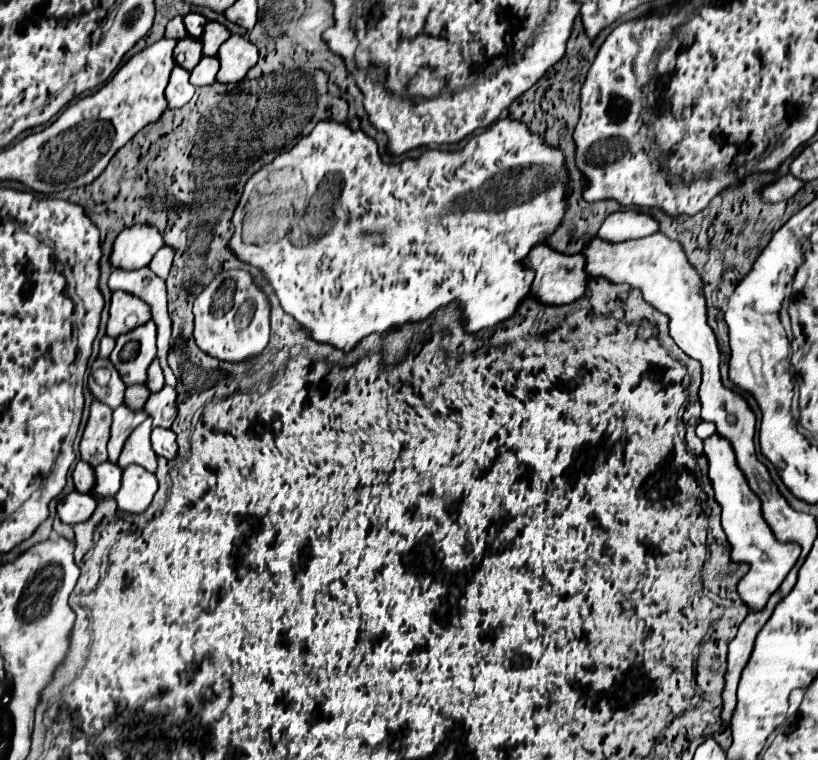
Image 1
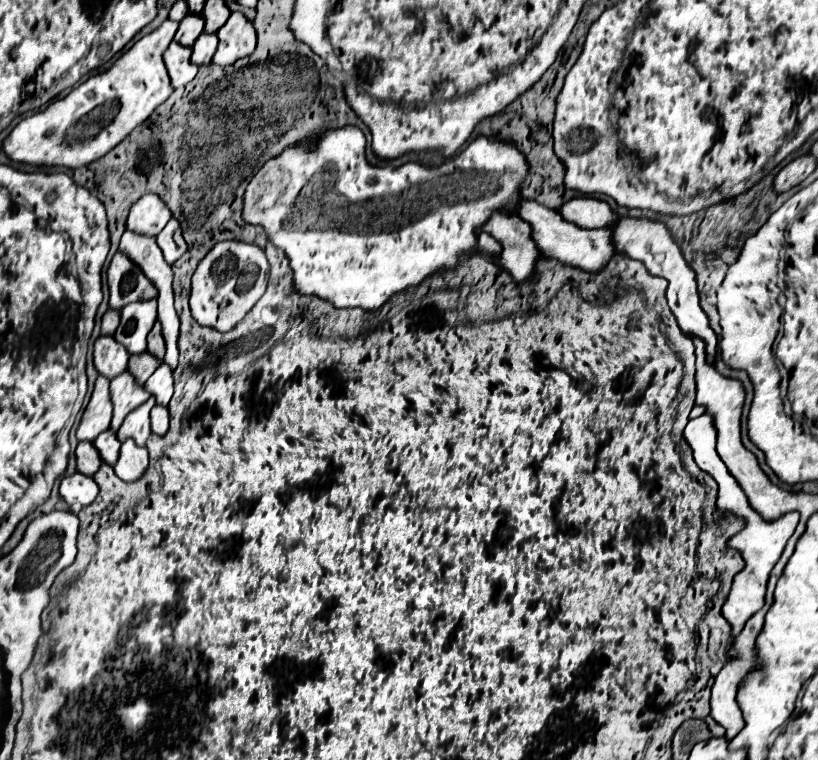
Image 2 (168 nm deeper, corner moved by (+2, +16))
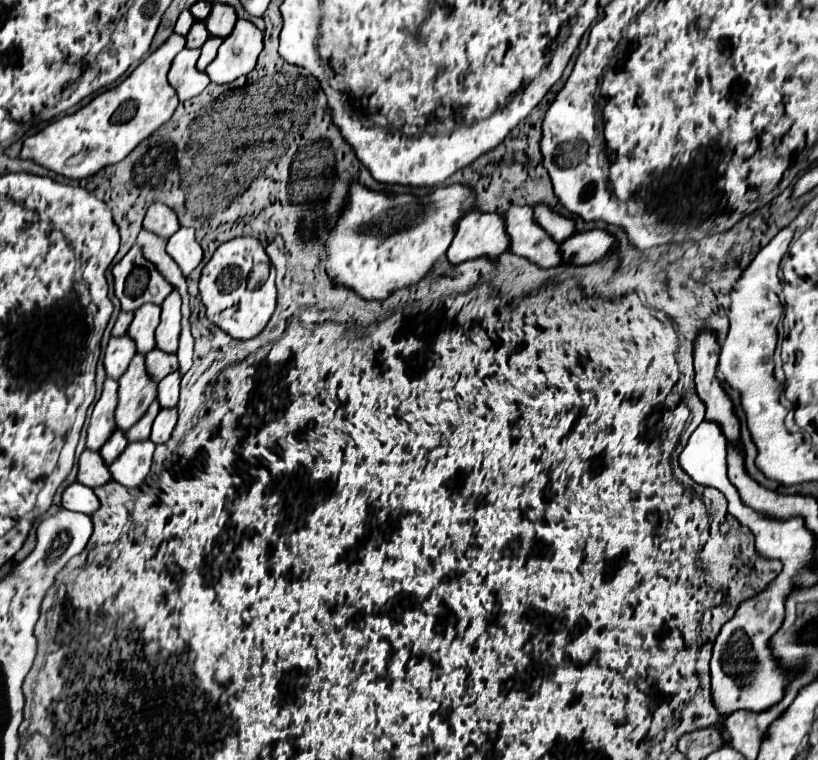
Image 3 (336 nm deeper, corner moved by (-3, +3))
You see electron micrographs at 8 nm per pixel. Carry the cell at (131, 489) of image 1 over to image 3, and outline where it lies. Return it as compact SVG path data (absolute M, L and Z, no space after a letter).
M135 441L125 447L125 451L109 465L113 479L125 487L139 487L151 467L151 457L155 451L153 441Z

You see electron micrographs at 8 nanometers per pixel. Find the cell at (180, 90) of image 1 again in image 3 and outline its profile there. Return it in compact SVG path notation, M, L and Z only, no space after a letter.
M183 49L173 59L173 65L169 71L169 83L177 91L179 101L187 101L199 95L209 85L207 73L195 67L197 59L199 59L199 49Z

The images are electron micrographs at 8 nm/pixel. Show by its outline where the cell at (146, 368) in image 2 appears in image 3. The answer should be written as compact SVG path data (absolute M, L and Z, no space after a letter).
M153 349L147 353L147 371L155 381L161 381L167 373L177 371L177 355L165 353L161 349Z

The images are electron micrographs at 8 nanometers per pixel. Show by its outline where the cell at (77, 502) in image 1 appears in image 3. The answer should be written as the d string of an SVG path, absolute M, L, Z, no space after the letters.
M75 481L63 491L61 505L69 511L79 511L79 513L93 515L99 509L99 499L95 497L93 489L89 489L89 487Z

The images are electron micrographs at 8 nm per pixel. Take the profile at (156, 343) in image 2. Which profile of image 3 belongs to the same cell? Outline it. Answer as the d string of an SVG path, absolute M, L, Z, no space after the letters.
M173 289L165 301L163 301L163 313L161 323L155 331L155 341L159 349L167 349L167 353L175 353L179 345L179 333L181 333L181 295L177 289Z

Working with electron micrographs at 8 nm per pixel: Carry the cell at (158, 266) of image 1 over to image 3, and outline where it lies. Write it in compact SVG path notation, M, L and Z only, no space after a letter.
M181 227L177 233L173 233L167 243L167 253L177 261L181 271L189 275L203 259L203 249L195 239L195 229Z

